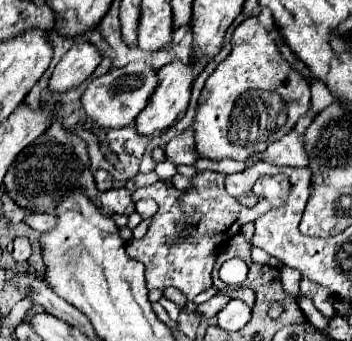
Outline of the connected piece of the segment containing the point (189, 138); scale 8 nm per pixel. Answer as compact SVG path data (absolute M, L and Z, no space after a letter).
M186 130L184 134L180 134L174 140L170 140L166 144L166 156L176 166L178 164L192 166L200 158L200 154L196 152L196 144L194 144L194 132L192 130Z

